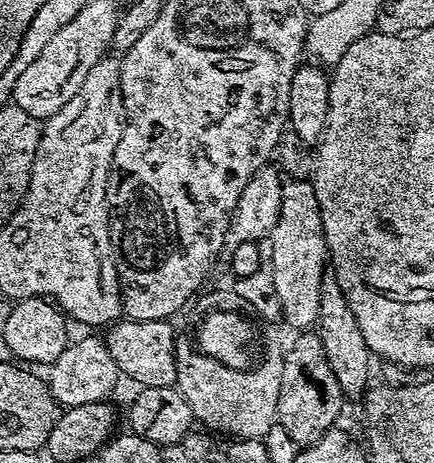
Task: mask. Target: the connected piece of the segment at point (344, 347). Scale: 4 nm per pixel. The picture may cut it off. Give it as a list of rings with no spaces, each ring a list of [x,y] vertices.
[[[333,273],[323,274],[320,281],[316,333],[324,345],[328,365],[332,365],[332,373],[336,373],[336,381],[340,381],[342,392],[347,396],[358,394],[361,396],[368,387],[366,378],[370,375],[372,356],[366,347],[364,333],[360,333],[360,325],[356,325],[356,313],[352,313],[352,309]]]

